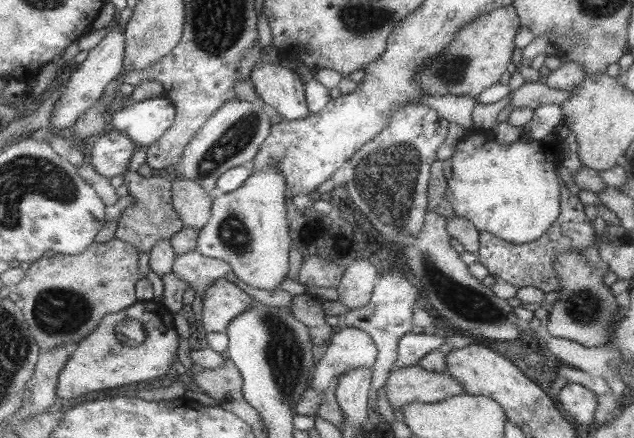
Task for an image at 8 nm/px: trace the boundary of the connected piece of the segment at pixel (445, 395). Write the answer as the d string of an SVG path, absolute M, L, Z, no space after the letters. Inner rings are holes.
M420 366L396 369L384 391L391 407L402 411L413 402L437 403L466 394L464 386L449 373L427 371Z

